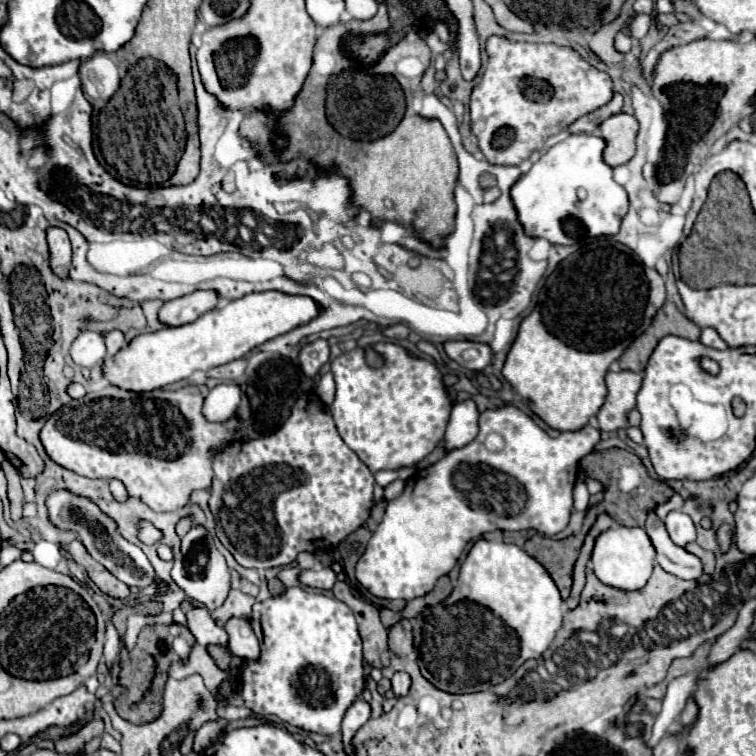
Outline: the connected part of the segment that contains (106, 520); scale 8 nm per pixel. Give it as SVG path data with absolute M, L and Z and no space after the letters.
M53 491L53 495L45 499L45 507L49 513L49 523L53 523L55 527L63 531L73 531L83 541L89 555L95 561L99 561L105 569L109 569L119 581L123 581L129 587L137 587L137 589L143 589L155 583L155 571L147 555L141 551L141 547L129 543L127 539L119 535L115 519L105 515L97 507L97 503L93 503L91 499L85 499L83 495L73 495L71 491Z

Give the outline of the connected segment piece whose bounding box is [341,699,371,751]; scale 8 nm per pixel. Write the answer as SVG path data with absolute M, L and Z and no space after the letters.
M363 699L353 701L351 707L349 707L349 711L345 711L345 719L343 719L341 731L343 731L343 741L345 741L345 749L347 751L351 751L351 745L349 743L351 743L353 735L357 733L357 729L367 723L369 715L371 715L371 707Z

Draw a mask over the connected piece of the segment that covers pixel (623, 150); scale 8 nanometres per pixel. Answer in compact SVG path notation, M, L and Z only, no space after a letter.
M619 113L601 123L601 137L605 139L605 163L611 167L627 163L635 155L635 137L639 123L633 115Z

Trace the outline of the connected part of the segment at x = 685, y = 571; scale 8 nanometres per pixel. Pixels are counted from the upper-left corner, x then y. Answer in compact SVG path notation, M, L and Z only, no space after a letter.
M655 513L647 515L645 531L647 531L647 535L649 535L649 539L651 539L653 547L655 547L659 565L667 573L677 575L679 579L697 579L697 577L701 577L701 573L703 573L701 561L695 555L687 553L683 547L677 547L669 539L663 521Z

